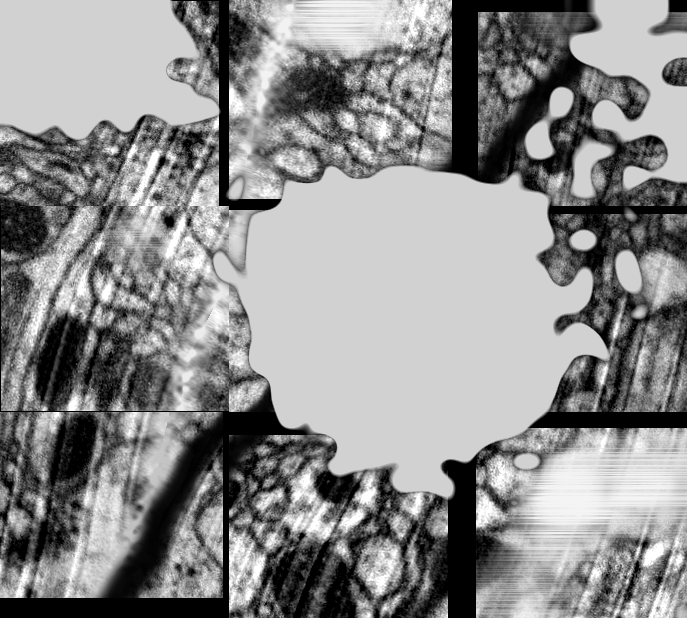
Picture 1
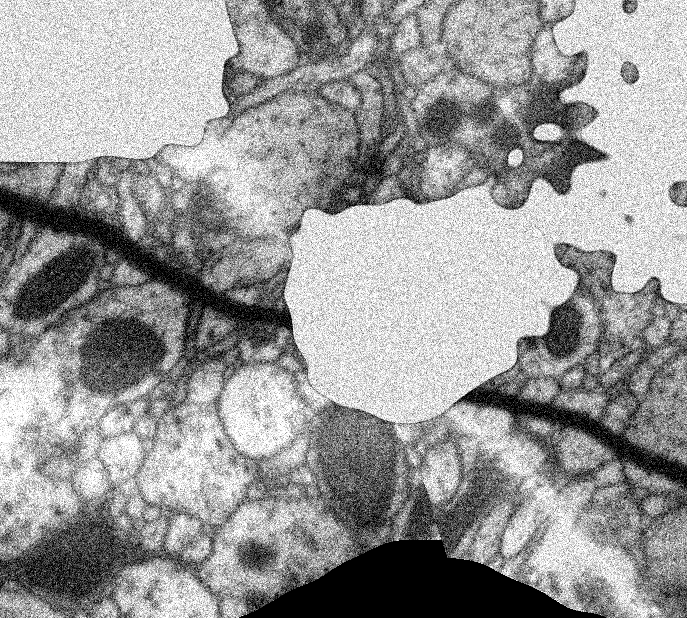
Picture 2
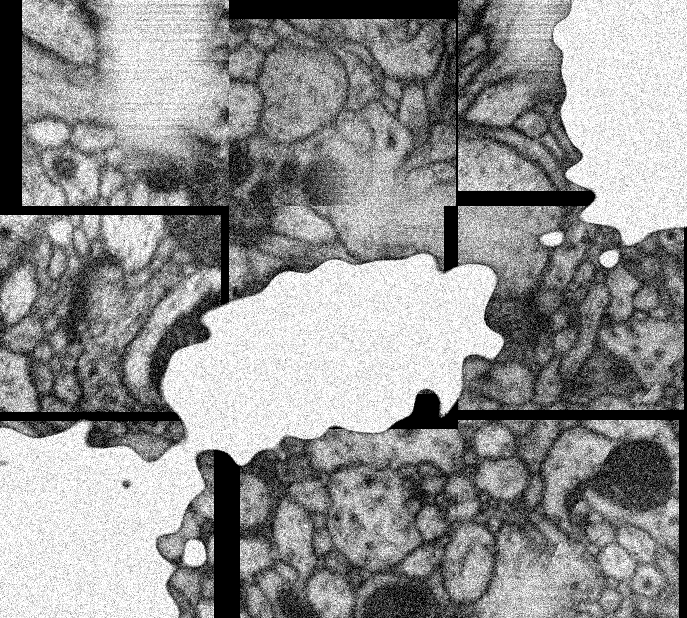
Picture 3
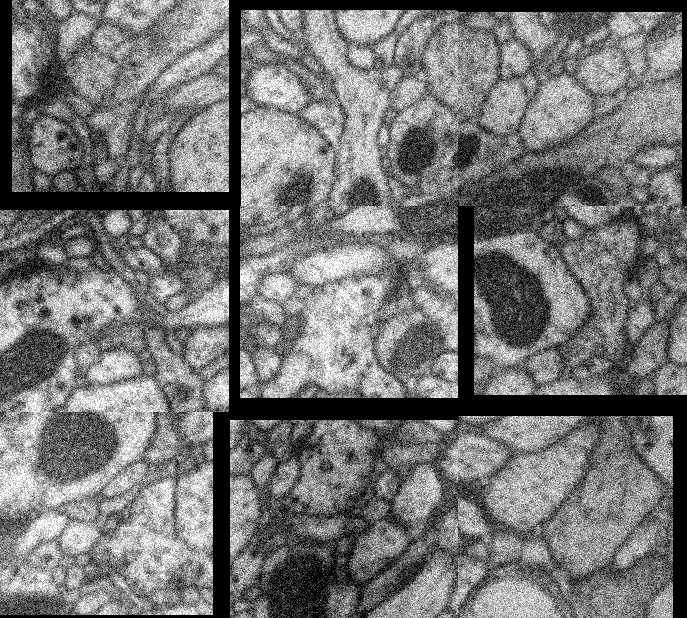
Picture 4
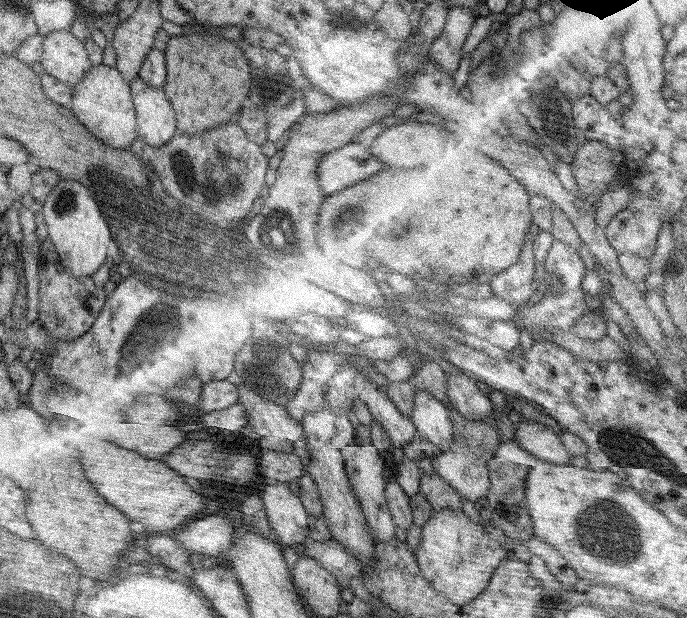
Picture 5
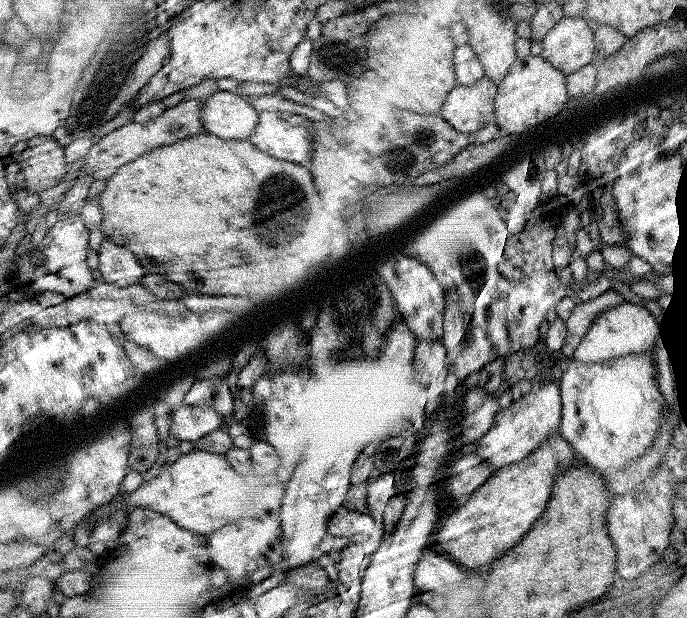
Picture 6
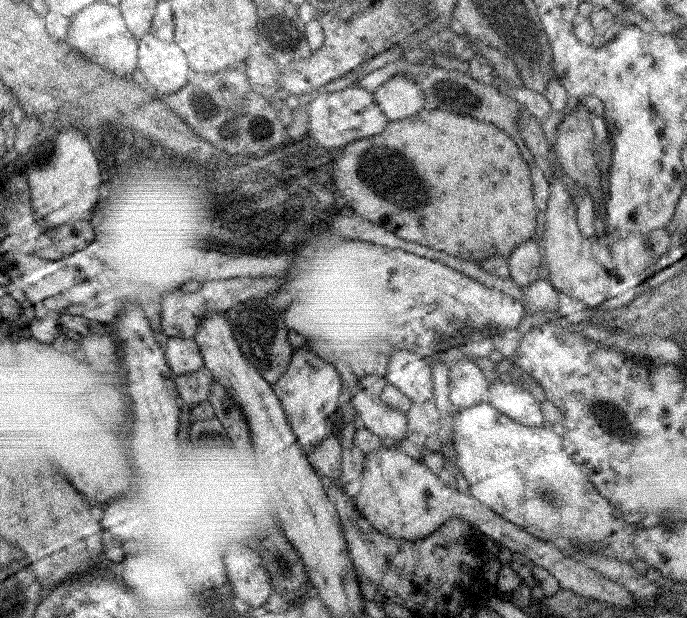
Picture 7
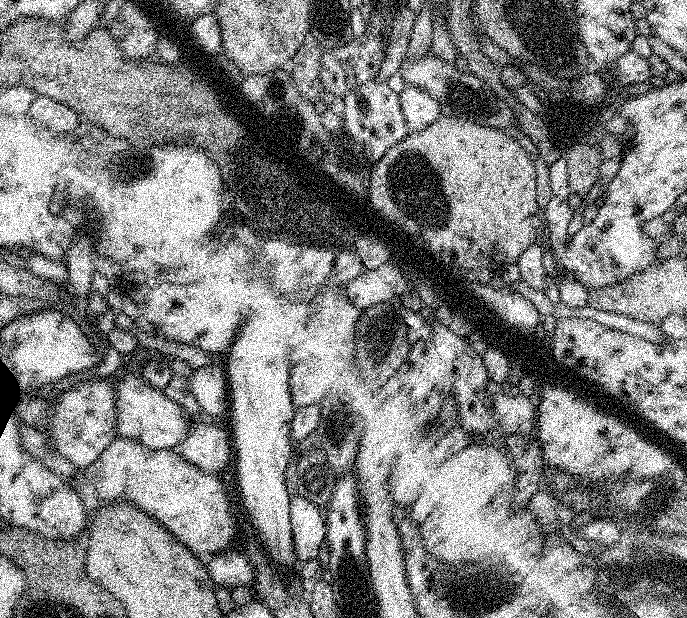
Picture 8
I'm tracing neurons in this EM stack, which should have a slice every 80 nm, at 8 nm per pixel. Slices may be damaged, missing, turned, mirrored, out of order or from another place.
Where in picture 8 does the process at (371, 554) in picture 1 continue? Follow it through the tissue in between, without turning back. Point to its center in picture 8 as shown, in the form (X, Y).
(328, 614)

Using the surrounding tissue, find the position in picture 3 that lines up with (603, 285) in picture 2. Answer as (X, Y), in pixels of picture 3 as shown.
(145, 320)

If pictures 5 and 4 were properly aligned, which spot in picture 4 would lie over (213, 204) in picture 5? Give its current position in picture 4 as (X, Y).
(437, 175)

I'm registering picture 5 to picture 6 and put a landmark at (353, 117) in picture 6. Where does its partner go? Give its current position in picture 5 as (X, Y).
(259, 149)

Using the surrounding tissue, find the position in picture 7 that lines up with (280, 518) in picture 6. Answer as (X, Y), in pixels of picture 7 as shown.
(340, 532)

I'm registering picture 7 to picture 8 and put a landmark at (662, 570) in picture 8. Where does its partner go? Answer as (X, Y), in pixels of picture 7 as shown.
(597, 612)

